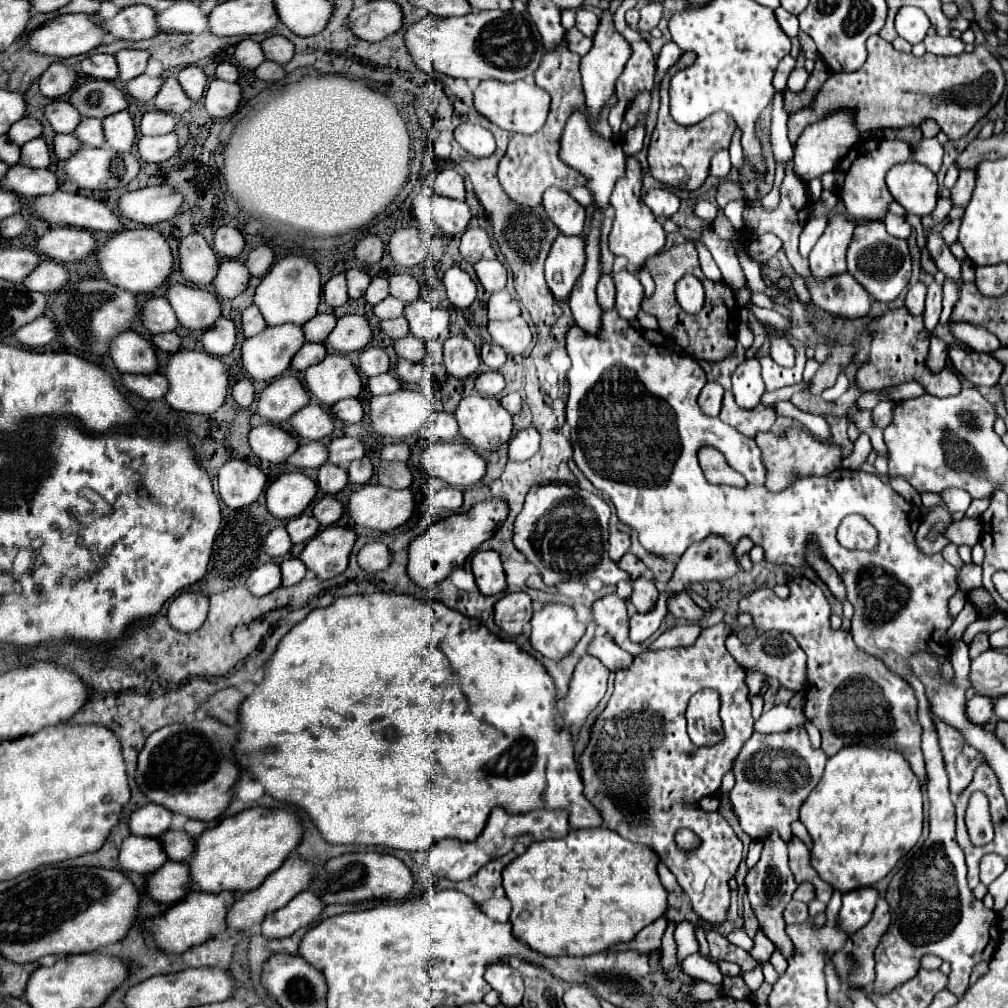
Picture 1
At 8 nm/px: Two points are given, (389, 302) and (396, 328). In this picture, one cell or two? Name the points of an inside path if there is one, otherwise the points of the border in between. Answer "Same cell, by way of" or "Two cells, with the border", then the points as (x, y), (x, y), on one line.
Two cells, with the border (381, 320), (395, 319), (404, 316)

